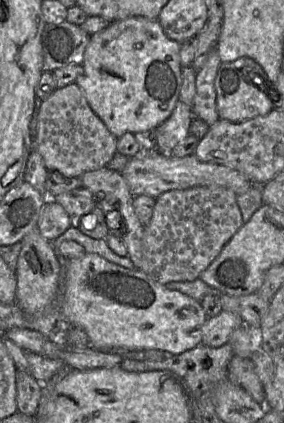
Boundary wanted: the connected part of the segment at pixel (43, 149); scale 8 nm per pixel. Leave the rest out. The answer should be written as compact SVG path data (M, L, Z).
M73 82L63 88L56 88L42 101L32 150L41 155L48 171L80 178L85 172L106 167L117 152L117 140L92 111L80 87Z

